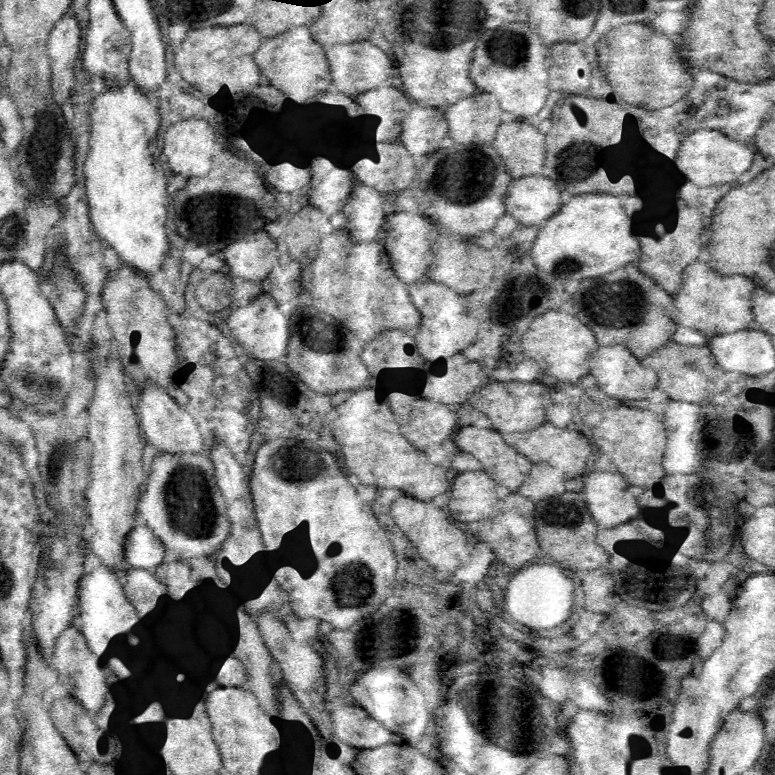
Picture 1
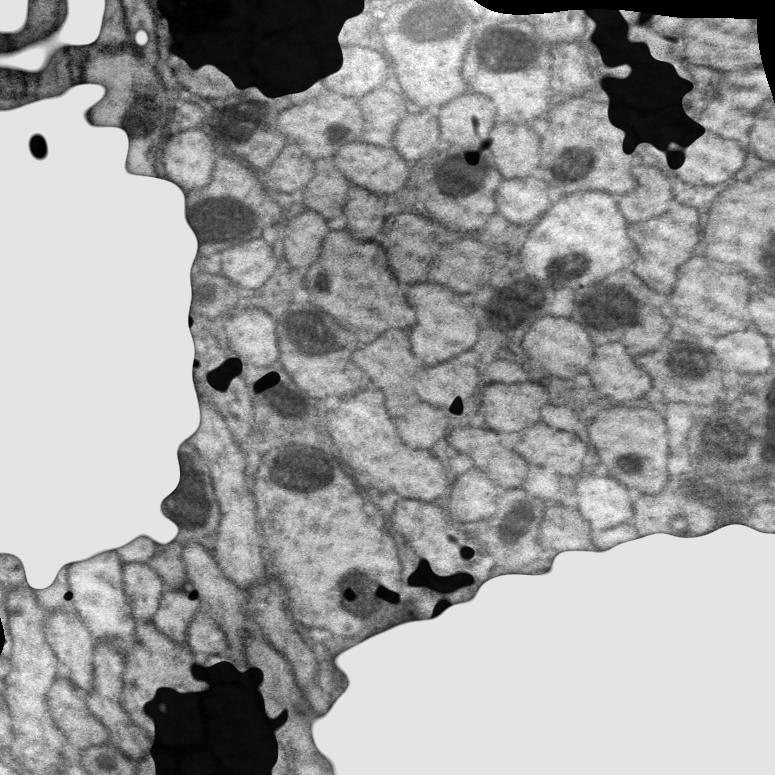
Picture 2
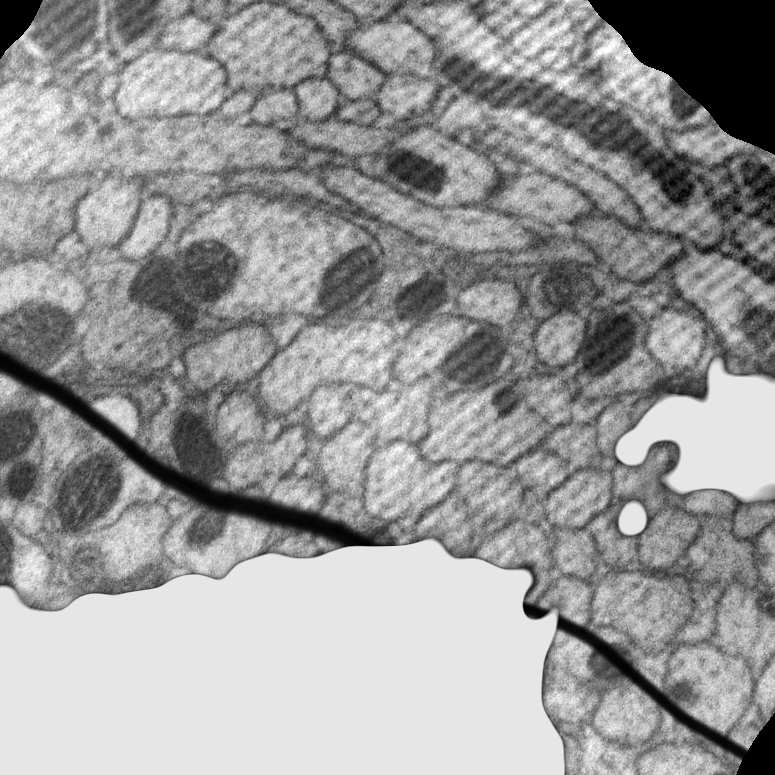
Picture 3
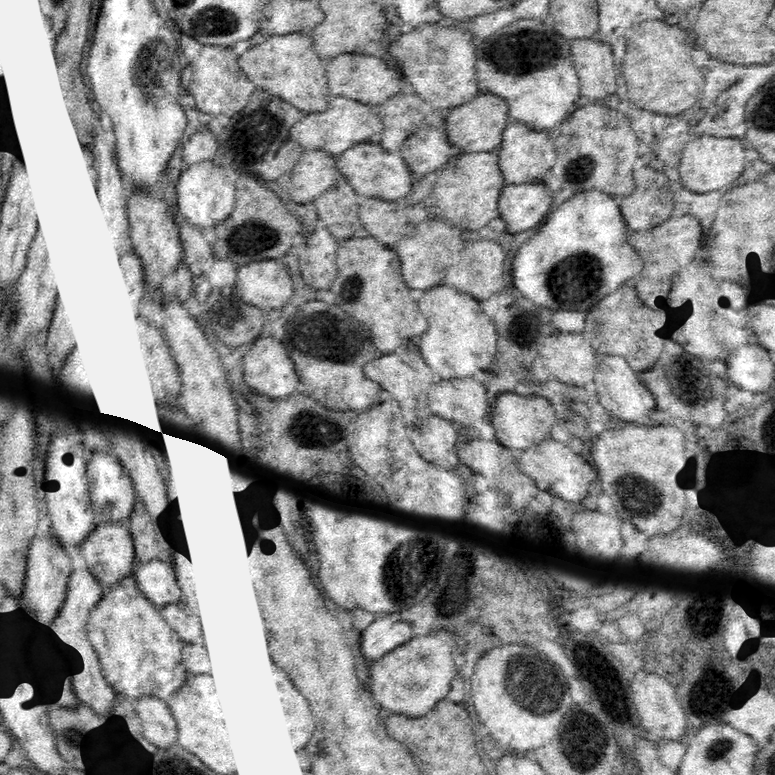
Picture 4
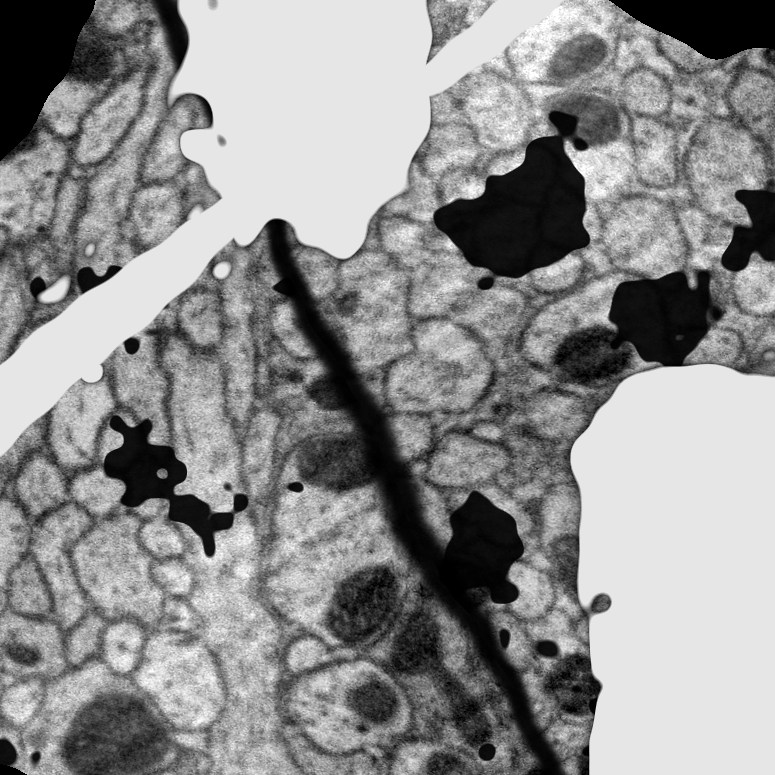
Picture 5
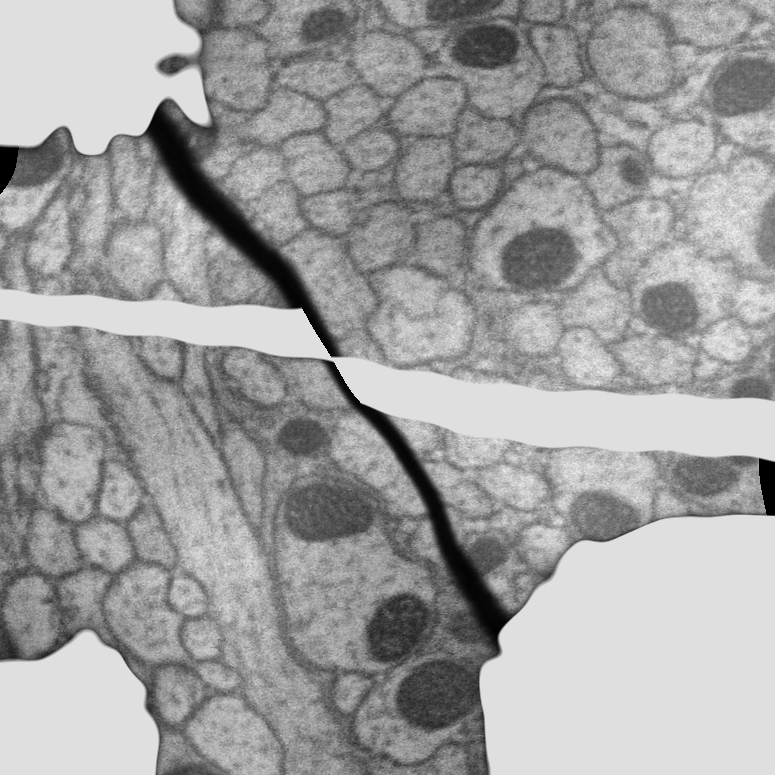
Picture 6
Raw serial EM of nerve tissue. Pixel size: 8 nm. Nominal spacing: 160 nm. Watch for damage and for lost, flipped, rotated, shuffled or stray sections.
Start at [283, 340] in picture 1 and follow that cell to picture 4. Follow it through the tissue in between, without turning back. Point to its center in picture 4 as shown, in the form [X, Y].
[268, 365]

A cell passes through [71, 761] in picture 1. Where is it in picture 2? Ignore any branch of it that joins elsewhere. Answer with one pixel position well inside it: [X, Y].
[38, 745]

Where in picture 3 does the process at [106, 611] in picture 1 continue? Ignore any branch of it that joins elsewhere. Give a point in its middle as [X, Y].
[398, 48]

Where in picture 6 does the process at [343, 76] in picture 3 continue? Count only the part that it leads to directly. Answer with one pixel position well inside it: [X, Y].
[105, 544]

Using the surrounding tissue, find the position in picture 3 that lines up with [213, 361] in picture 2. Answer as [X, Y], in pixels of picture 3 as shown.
[497, 263]

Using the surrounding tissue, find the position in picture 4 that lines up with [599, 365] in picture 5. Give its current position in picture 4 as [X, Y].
[579, 292]

